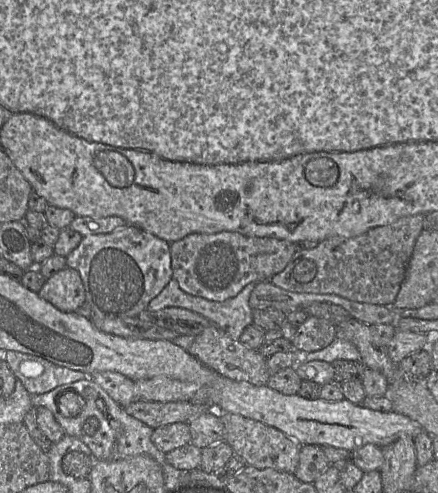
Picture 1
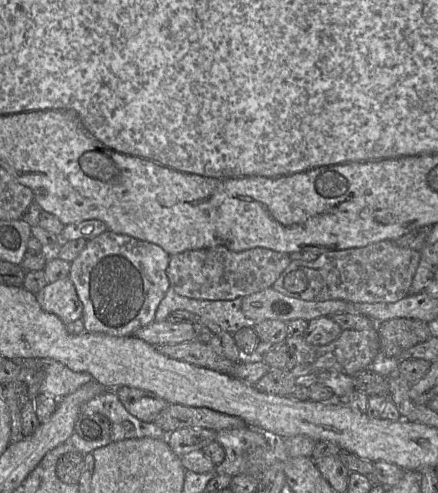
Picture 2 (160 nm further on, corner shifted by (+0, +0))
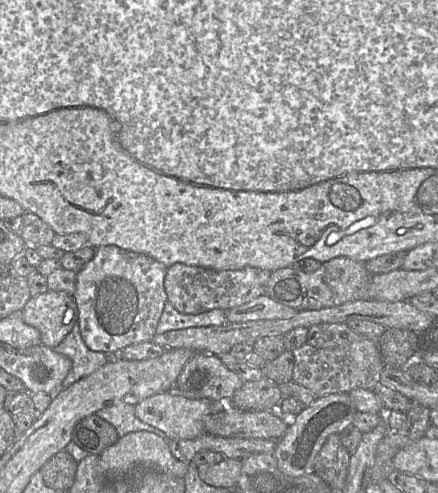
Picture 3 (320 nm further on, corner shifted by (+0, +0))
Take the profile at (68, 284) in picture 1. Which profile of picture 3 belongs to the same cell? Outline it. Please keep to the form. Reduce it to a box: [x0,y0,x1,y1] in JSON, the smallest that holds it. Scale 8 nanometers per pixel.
[22,290,78,348]

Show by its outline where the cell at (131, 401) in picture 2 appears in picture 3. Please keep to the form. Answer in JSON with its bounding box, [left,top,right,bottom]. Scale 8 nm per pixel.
[135,391,211,440]

